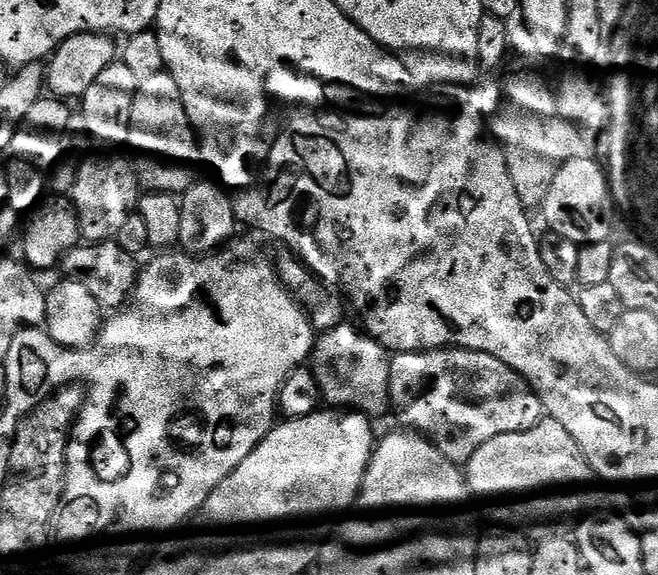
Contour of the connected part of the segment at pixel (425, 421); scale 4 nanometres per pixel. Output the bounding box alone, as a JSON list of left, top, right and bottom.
[390,348,546,466]

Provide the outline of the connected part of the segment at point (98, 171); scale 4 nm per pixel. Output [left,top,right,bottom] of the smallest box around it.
[70,156,142,241]

